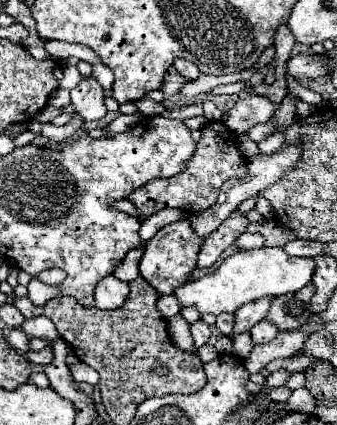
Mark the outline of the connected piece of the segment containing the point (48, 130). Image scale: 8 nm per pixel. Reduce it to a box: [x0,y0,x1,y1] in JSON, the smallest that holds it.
[41,112,85,144]

